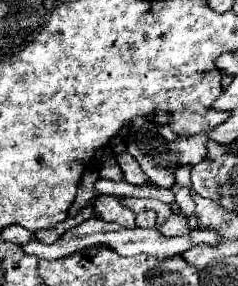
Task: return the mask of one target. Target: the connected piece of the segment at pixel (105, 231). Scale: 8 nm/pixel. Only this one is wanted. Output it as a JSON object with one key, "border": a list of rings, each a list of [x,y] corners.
{"border":[[[88,218],[84,220],[80,226],[68,230],[66,234],[62,234],[54,244],[44,244],[36,238],[32,238],[30,242],[22,244],[22,250],[26,254],[32,254],[32,256],[38,256],[38,258],[64,258],[64,256],[70,256],[70,254],[76,254],[84,248],[94,248],[94,246],[106,246],[106,248],[112,248],[116,250],[120,256],[138,256],[140,252],[144,254],[152,254],[156,258],[168,258],[168,256],[176,256],[176,254],[182,254],[186,252],[188,248],[196,246],[196,244],[216,244],[216,232],[212,230],[202,230],[202,228],[196,228],[192,230],[190,234],[186,236],[180,236],[180,238],[168,238],[168,236],[162,236],[158,230],[144,230],[144,228],[124,228],[120,224],[108,224],[108,222],[102,222],[102,220],[96,220],[96,218]]]}

